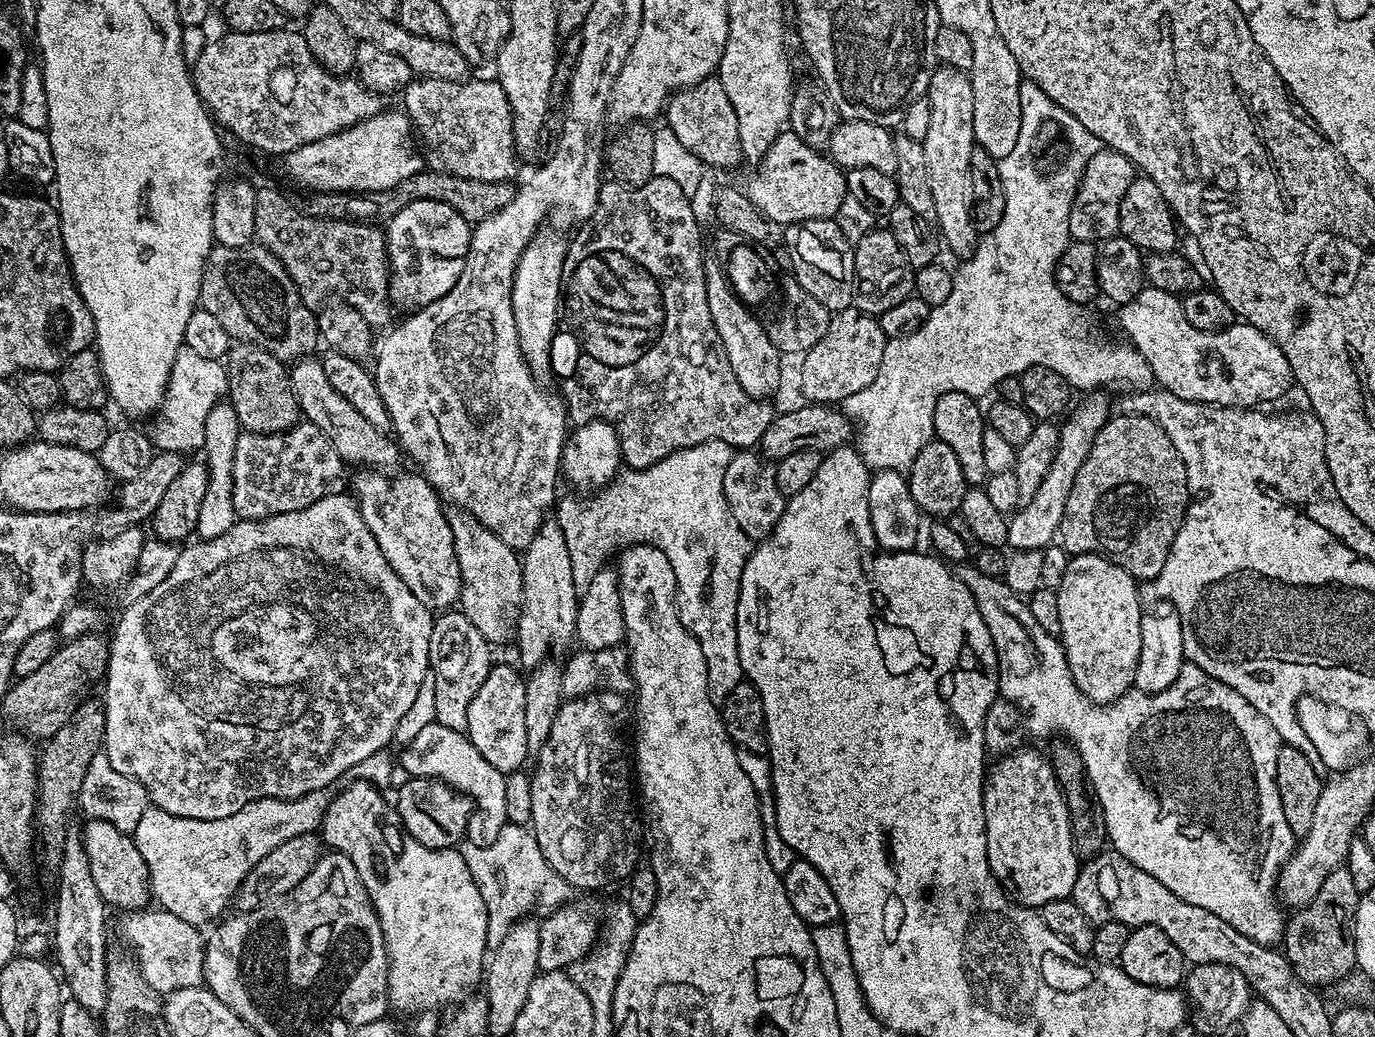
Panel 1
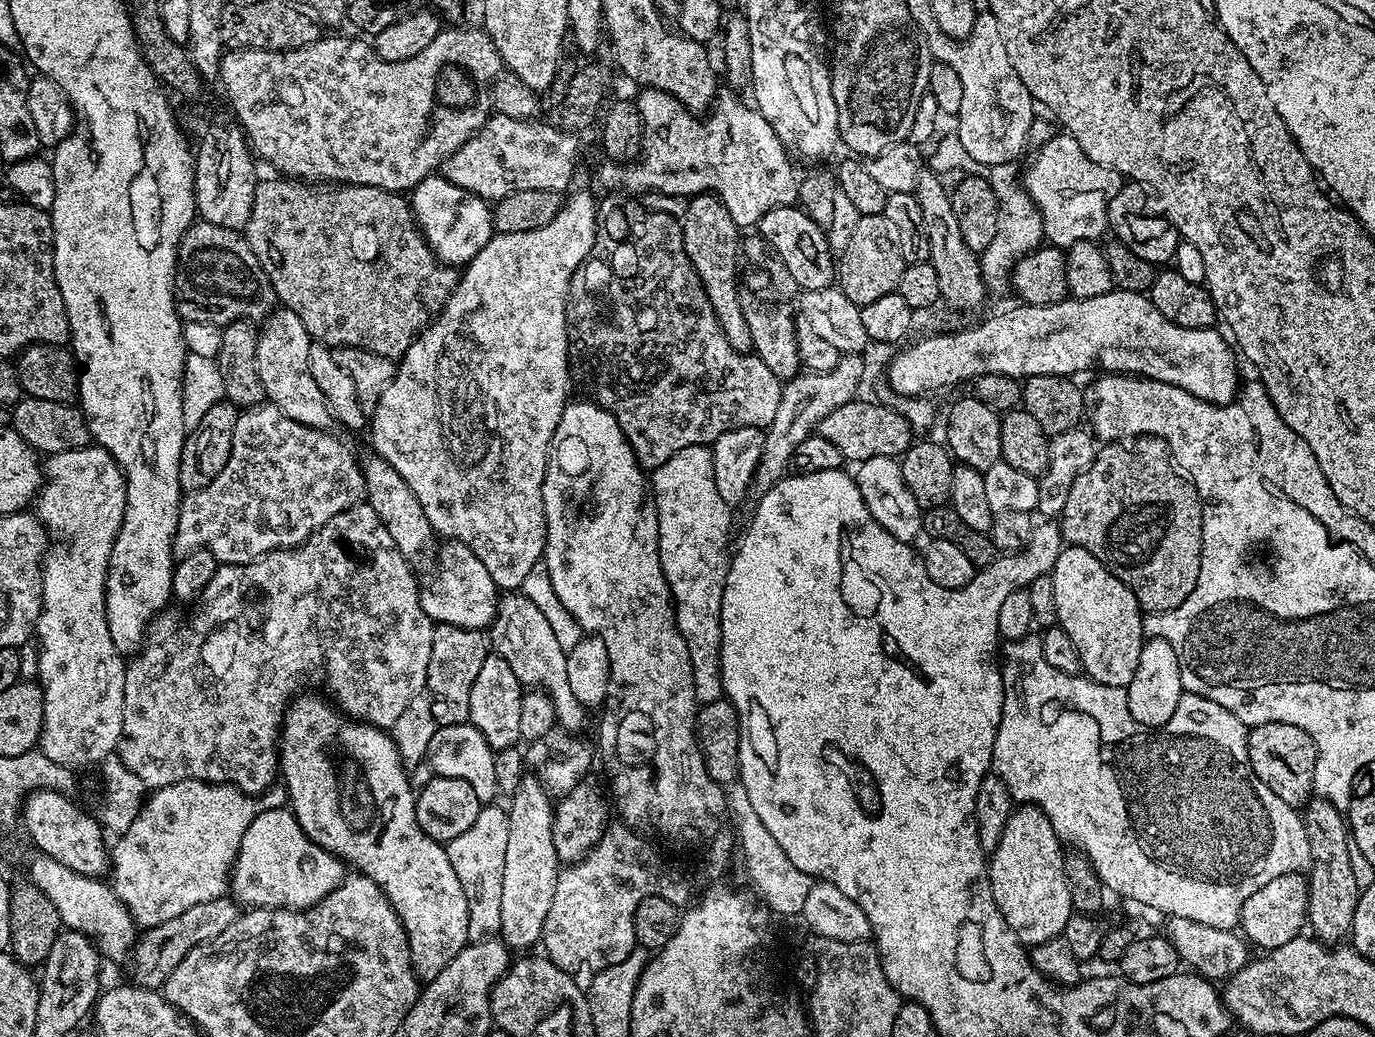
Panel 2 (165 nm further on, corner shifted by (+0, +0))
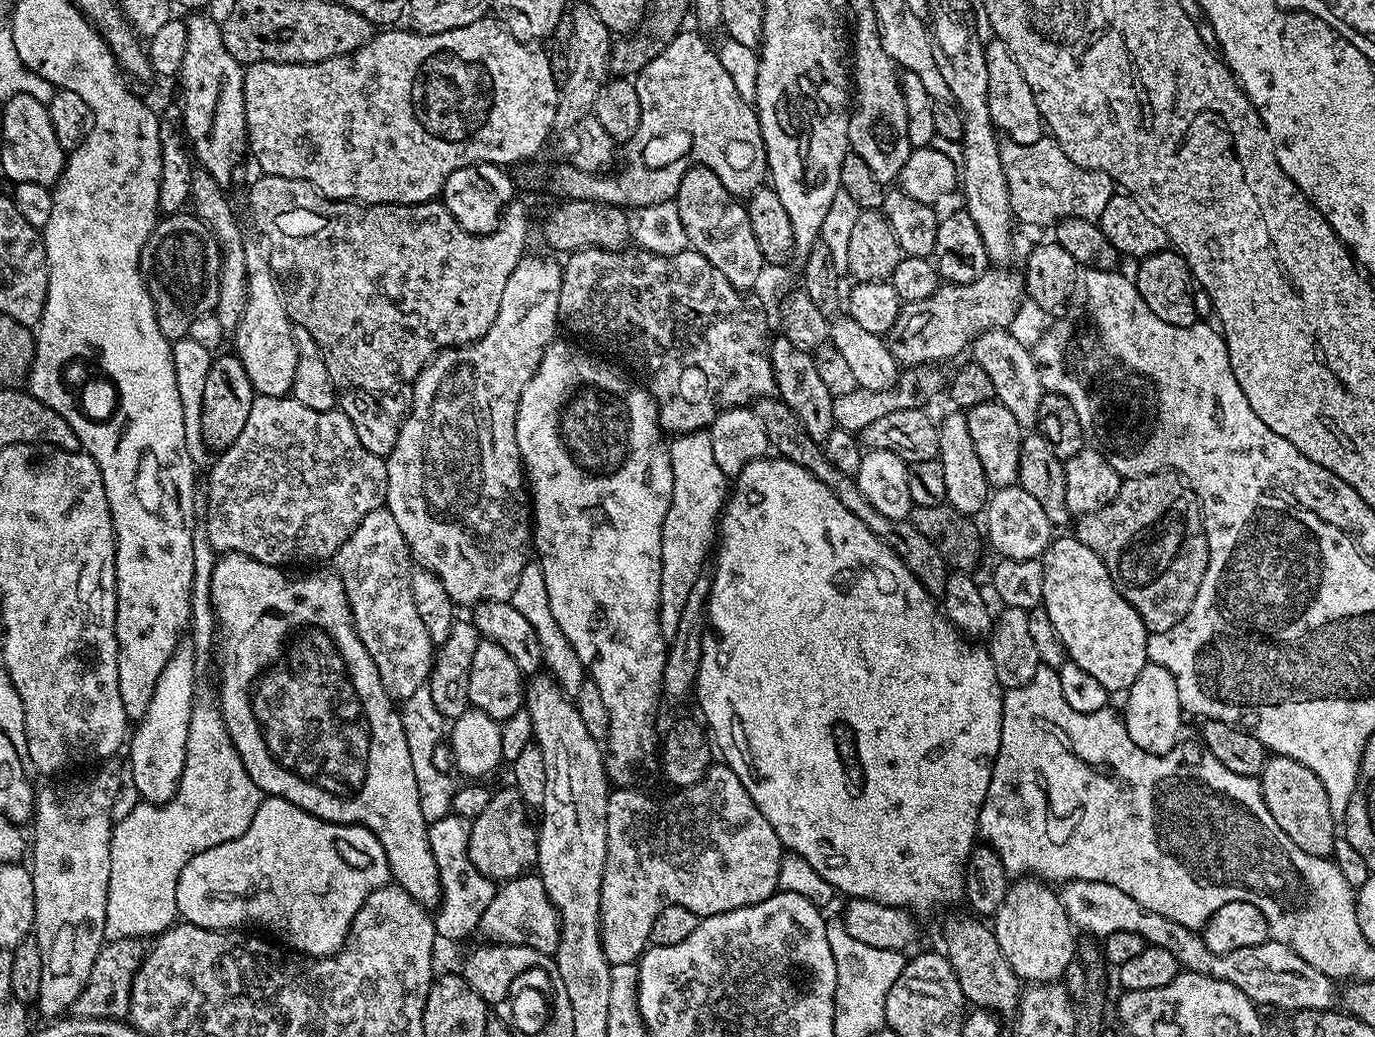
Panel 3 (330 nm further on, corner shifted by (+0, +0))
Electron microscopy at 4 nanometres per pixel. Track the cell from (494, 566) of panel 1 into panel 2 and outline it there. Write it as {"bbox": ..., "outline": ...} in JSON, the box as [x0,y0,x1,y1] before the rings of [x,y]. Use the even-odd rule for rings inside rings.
{"bbox":[490,590,586,732],"outline":[[[512,590],[499,597],[496,616],[490,625],[490,648],[514,670],[521,686],[544,693],[552,702],[556,723],[568,732],[574,732],[584,724],[586,709],[570,691],[570,682],[566,682],[566,662],[568,653],[564,652],[541,610],[530,599]]]}

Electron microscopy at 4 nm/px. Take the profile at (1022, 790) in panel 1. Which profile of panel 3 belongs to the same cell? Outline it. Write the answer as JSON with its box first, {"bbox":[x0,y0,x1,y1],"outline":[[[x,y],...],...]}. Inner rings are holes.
{"bbox":[994,878,1077,984],"outline":[[[1016,878],[994,917],[994,931],[1006,962],[1021,981],[1047,984],[1061,979],[1076,954],[1077,933],[1057,889],[1039,878]],[[996,923],[996,924],[995,924]]]}

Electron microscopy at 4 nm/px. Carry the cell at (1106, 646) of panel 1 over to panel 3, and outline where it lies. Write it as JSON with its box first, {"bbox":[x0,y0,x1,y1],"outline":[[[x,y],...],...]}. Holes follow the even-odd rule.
{"bbox":[1042,535,1150,693],"outline":[[[1057,535],[1045,550],[1042,563],[1042,607],[1050,614],[1054,630],[1058,630],[1067,659],[1098,678],[1109,693],[1123,693],[1148,663],[1146,642],[1150,633],[1142,618],[1122,598],[1102,558],[1075,535]]]}

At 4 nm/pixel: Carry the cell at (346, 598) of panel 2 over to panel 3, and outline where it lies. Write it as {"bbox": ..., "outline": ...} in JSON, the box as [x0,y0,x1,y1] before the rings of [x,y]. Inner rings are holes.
{"bbox":[334,506,434,702],"outline":[[[387,506],[375,508],[356,529],[342,542],[334,557],[334,571],[344,583],[344,593],[348,599],[348,609],[352,611],[352,628],[358,634],[362,646],[366,648],[378,674],[386,694],[393,702],[403,702],[414,690],[427,685],[428,676],[432,673],[434,645],[430,634],[426,634],[426,626],[422,626],[422,618],[418,618],[418,610],[414,606],[414,594],[410,590],[410,553],[406,538],[402,538],[402,530],[398,530],[398,522],[394,522],[394,514],[390,514]]]}

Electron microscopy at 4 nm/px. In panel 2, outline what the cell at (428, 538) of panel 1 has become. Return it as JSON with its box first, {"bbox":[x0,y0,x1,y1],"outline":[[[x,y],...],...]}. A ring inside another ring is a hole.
{"bbox":[421,542,498,630],"outline":[[[455,542],[445,543],[439,549],[439,564],[440,580],[444,583],[444,592],[421,591],[422,610],[426,610],[428,617],[436,624],[449,624],[477,630],[487,629],[496,616],[498,603],[498,589],[494,578],[490,578],[490,570],[482,566],[474,550],[470,550],[465,544]]]}

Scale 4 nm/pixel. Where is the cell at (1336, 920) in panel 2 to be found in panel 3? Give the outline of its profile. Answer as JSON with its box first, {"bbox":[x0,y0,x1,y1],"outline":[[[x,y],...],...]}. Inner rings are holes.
{"bbox":[1258,754,1338,857],"outline":[[[1275,754],[1264,761],[1264,769],[1258,777],[1258,795],[1264,801],[1271,823],[1279,828],[1294,846],[1306,850],[1306,854],[1331,857],[1336,850],[1338,821],[1330,814],[1330,798],[1326,786],[1302,762]]]}

